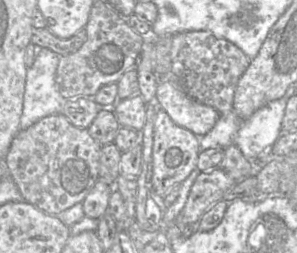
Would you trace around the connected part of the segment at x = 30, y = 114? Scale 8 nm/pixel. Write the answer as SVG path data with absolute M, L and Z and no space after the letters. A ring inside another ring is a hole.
M38 48L34 63L27 68L20 130L40 119L63 114L67 101L58 90L56 71L60 56L48 48Z

